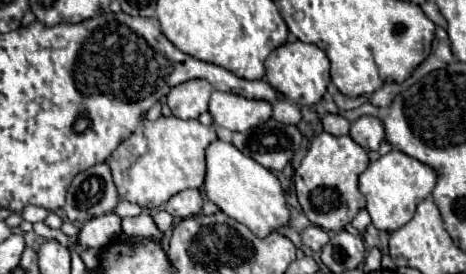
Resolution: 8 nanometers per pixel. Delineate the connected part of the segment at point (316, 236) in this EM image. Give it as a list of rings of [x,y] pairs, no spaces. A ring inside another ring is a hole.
[[[317,225],[307,227],[307,229],[301,233],[301,239],[303,239],[303,243],[305,243],[307,247],[311,247],[313,251],[321,251],[323,245],[329,243],[329,235],[327,235],[327,231],[321,229],[321,227],[317,227]]]

